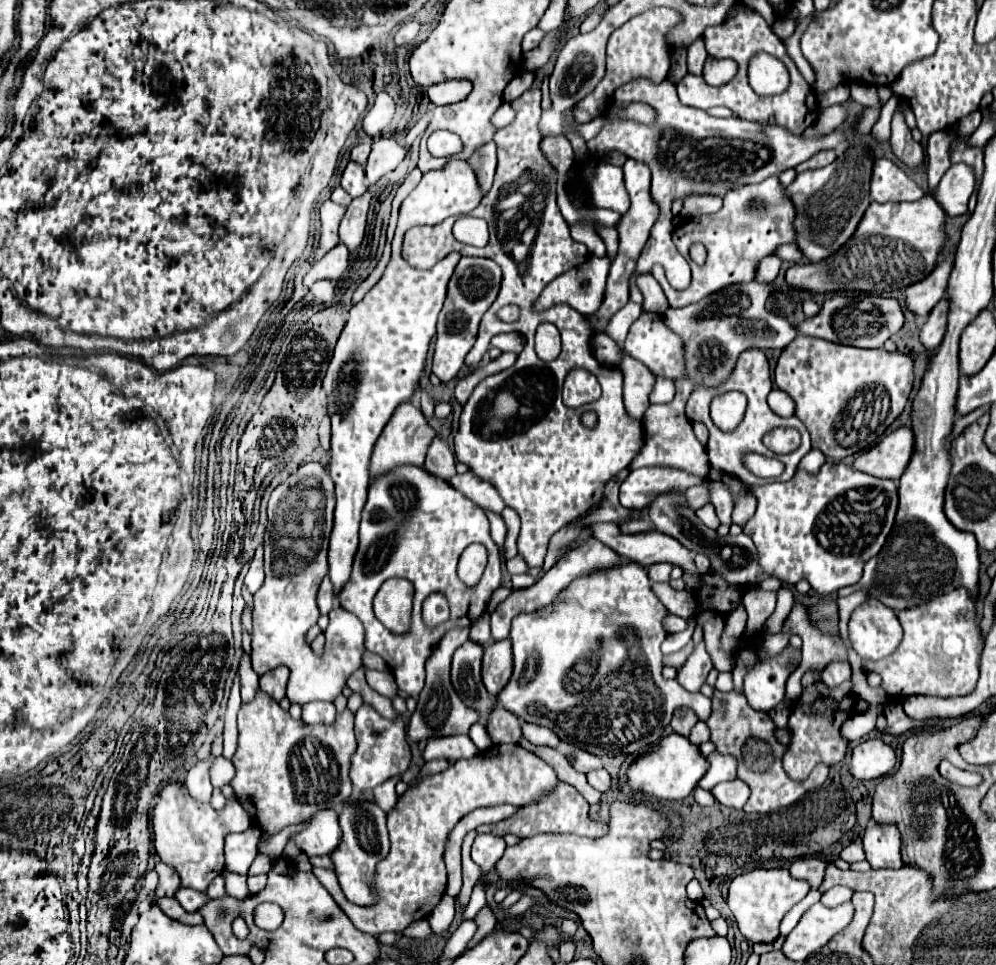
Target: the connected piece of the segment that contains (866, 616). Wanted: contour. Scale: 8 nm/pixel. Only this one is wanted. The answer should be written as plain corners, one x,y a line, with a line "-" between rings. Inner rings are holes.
869,598
849,618
849,640
863,660
881,660
901,642
903,630
897,612

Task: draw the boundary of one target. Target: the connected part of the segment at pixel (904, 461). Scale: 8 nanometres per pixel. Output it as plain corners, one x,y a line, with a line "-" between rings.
901,426
887,434
877,446
857,456
853,468
877,478
899,480
915,450
915,434
909,426

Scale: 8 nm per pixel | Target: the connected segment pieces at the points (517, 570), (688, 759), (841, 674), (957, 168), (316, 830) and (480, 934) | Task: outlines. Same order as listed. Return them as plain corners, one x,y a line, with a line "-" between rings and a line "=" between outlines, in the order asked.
517,554
515,558
507,560
507,570
509,570
511,574
525,574
525,572
529,572
529,566
527,566
527,562
523,560
523,556
=
669,734
627,766
627,784
633,792
641,792
645,796
653,796
659,800
683,800
703,778
707,768
709,764
701,756
697,746
693,746
687,738
679,734
=
831,662
829,666
825,666
825,674
823,674
823,682
829,688
837,688
843,682
851,680
851,668
847,662
=
953,164
935,188
935,200
947,212
947,216
961,216
967,212
969,196
975,188
973,170
965,164
=
321,810
321,814
313,816
309,826
293,836
293,840
309,856
331,856
341,844
341,834
335,810
=
487,906
487,908
483,908
483,910
475,916
475,920
477,920
479,930
477,930
477,934
473,936
473,940
467,944
467,948
473,948
475,944
479,944
479,942
481,942
481,938
485,938
485,936
495,928
495,924
497,924
495,914
489,910
489,906

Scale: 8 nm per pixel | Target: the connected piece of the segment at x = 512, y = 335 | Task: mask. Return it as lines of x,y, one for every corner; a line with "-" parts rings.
509,332
509,334
497,334
491,340
491,346
499,348
501,352
521,352
523,350
523,338
517,332

